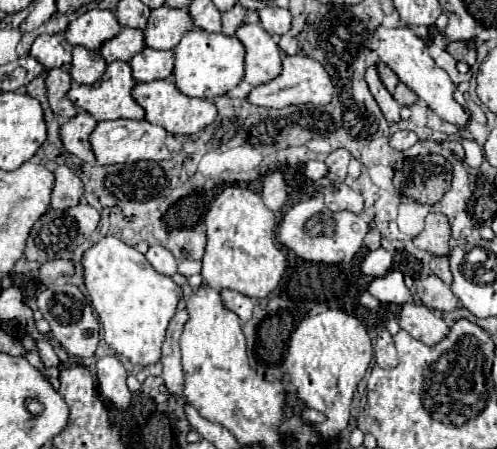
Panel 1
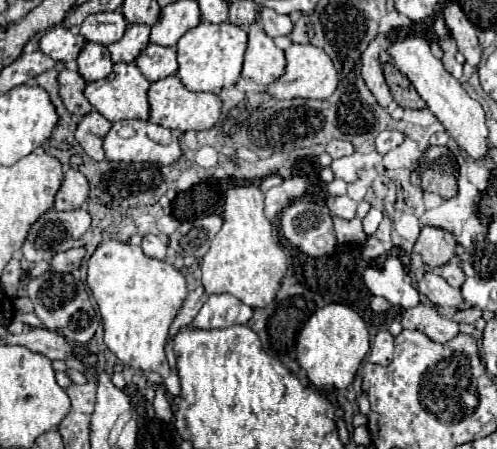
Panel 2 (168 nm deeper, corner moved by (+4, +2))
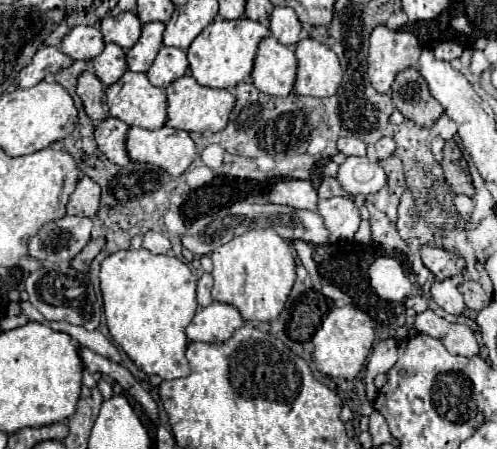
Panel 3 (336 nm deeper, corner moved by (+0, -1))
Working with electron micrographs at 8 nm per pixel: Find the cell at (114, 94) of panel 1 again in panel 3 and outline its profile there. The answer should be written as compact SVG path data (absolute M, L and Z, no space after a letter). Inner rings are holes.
M127 70L121 80L105 88L107 106L111 116L119 118L127 126L161 128L167 120L165 92L147 80L147 74L135 74Z

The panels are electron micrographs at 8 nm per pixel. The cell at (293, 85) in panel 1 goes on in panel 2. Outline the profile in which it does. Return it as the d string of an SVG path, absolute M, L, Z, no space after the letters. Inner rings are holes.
M293 43L285 49L285 57L287 57L287 69L285 73L273 83L269 85L267 93L273 97L285 97L285 99L295 99L295 97L303 97L303 99L327 99L335 87L337 87L337 69L331 61L331 57L315 47L315 45L301 45L301 43Z

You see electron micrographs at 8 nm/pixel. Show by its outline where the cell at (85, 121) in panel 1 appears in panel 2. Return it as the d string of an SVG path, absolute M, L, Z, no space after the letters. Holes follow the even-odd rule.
M91 111L87 117L83 117L83 121L77 125L75 137L79 141L79 145L85 149L85 153L95 159L95 161L103 161L105 153L103 153L103 139L111 129L111 121L107 121L101 113Z

